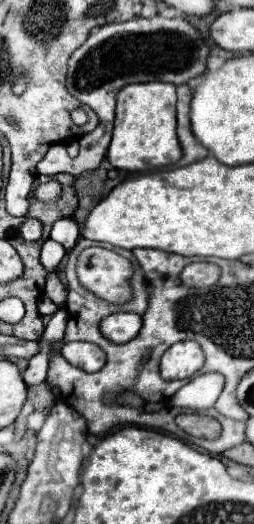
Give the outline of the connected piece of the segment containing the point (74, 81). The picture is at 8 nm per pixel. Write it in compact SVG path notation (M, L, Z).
M153 16L153 18L133 18L129 22L119 22L119 24L105 24L99 30L95 28L87 42L73 52L69 58L69 74L67 74L67 90L83 104L95 110L99 116L99 126L79 138L79 156L69 158L65 146L51 146L45 154L45 158L37 164L39 174L55 174L55 172L69 172L73 176L85 172L85 170L95 170L99 168L101 160L105 158L109 144L111 144L111 134L113 134L113 122L115 122L115 98L117 92L133 82L153 82L155 78L159 82L169 82L169 84L185 84L195 76L201 76L207 68L207 58L209 58L209 44L203 38L203 34L189 24L185 18L163 18L163 16Z

